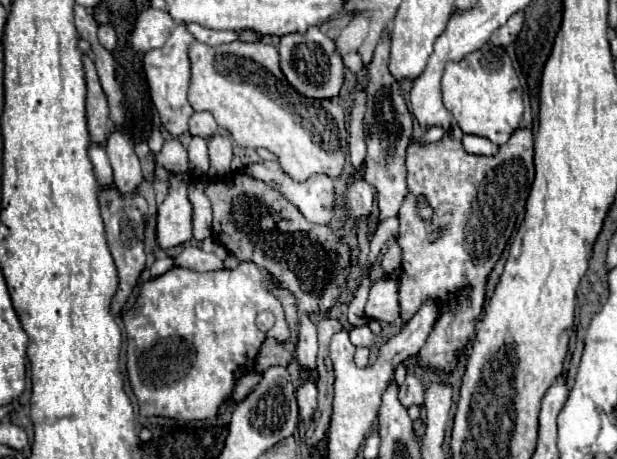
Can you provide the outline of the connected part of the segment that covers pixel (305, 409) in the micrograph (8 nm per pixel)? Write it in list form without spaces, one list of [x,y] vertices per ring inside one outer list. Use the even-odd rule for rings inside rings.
[[[306,381],[298,389],[298,407],[300,407],[300,417],[310,419],[314,409],[316,409],[316,381]]]

